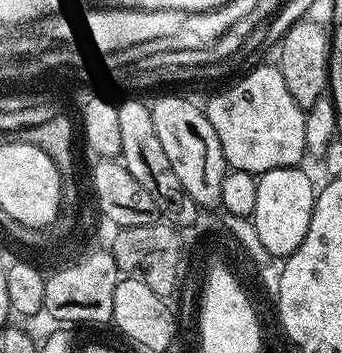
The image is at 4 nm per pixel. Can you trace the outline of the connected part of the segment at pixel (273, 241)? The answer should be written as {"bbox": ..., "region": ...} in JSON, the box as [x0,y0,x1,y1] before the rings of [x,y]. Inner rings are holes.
{"bbox":[252,168,316,260],"region":[[[276,168],[258,178],[252,221],[260,236],[260,244],[264,244],[271,259],[285,260],[289,254],[296,252],[296,248],[300,248],[312,220],[315,197],[316,185],[302,168]]]}

